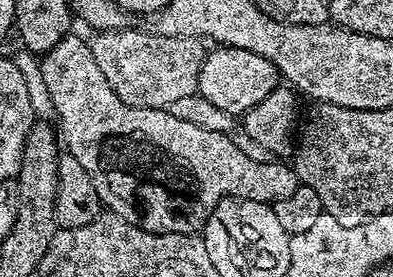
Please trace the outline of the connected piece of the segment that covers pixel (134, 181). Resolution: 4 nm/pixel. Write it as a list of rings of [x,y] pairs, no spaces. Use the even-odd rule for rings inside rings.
[[[74,37],[62,38],[56,48],[41,55],[42,86],[58,113],[56,126],[65,149],[92,176],[92,184],[96,184],[96,192],[109,213],[119,214],[126,222],[153,234],[198,234],[221,198],[247,198],[273,204],[296,192],[300,183],[293,165],[285,166],[282,160],[257,163],[236,148],[228,136],[180,120],[166,108],[153,110],[124,104],[112,92],[112,84],[104,80],[104,72],[96,68],[87,39]]]

